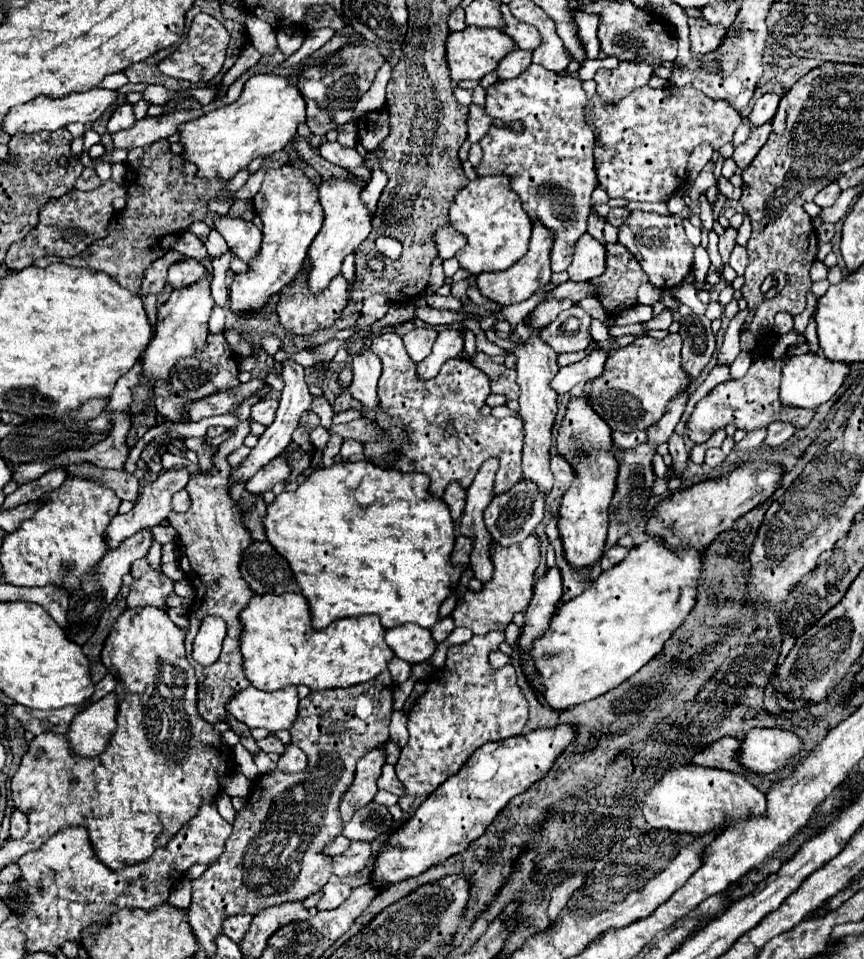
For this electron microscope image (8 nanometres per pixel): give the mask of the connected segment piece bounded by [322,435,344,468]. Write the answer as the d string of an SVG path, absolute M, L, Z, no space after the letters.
M331 435L325 449L322 452L322 465L329 468L334 464L334 456L340 452L344 439L338 435Z

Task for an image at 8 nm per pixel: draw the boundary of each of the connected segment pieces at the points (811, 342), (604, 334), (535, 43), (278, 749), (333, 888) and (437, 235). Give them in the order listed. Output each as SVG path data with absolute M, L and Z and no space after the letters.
M812 315L809 324L805 330L806 343L809 346L809 351L811 353L820 353L820 347L818 344L816 323L814 322L814 316Z
M592 320L590 332L592 332L592 338L594 338L596 342L604 342L604 340L608 340L608 328L606 328L602 322L598 322L598 320Z
M502 4L500 10L502 10L502 16L506 20L506 34L512 36L512 40L516 40L518 48L534 50L534 48L538 48L542 44L542 36L540 36L540 32L534 26L516 20L512 16L512 12L508 10L508 6L504 6L504 4Z
M266 736L266 738L258 740L256 744L258 744L258 748L262 752L276 752L276 754L282 754L284 752L284 744L278 738L274 738L274 736Z
M332 876L332 880L322 888L322 898L316 904L316 908L318 910L334 910L336 906L340 906L348 898L350 890L352 888L348 884L344 884L340 878Z
M446 224L434 232L434 244L436 244L438 256L442 260L448 260L466 244L466 240L464 240L464 236L460 236L460 232L456 232L454 228L450 228Z

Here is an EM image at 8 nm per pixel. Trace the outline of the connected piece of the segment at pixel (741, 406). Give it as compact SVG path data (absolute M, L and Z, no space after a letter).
M762 344L758 346L756 356L758 356L758 360L752 362L748 374L742 380L728 380L728 382L718 384L706 398L702 398L694 406L694 412L688 418L688 436L694 444L706 442L716 430L720 430L728 424L736 424L738 428L752 430L752 428L760 428L760 424L768 426L772 422L782 420L782 422L792 422L800 430L812 420L814 410L784 408L780 404L780 398L778 398L780 368L784 366L784 360L788 356L784 356L782 360L772 360L770 358L770 346L762 346Z

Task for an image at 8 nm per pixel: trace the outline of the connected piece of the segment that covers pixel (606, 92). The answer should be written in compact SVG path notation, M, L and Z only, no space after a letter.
M620 62L616 70L598 70L594 80L598 84L598 96L604 102L618 102L634 88L646 86L652 76L652 66L646 62Z

